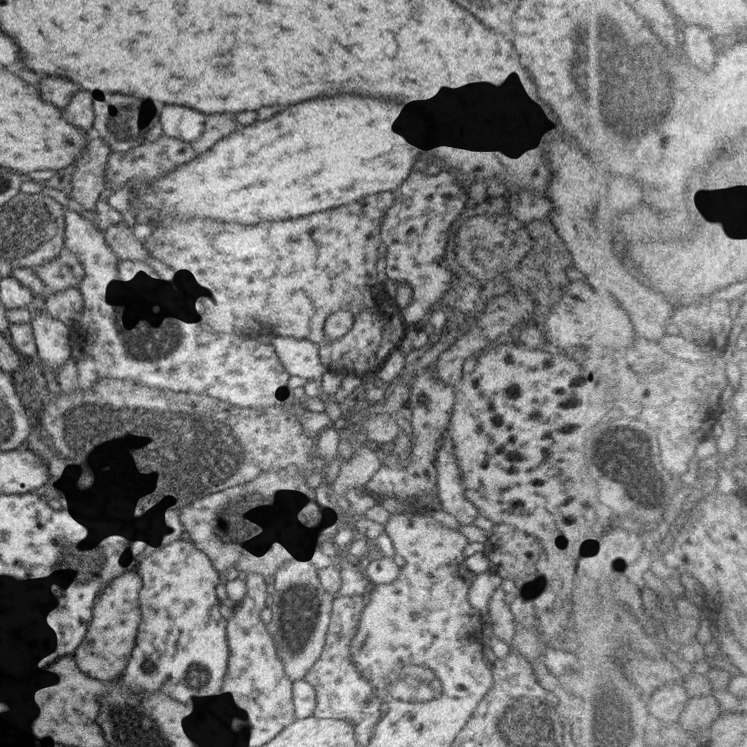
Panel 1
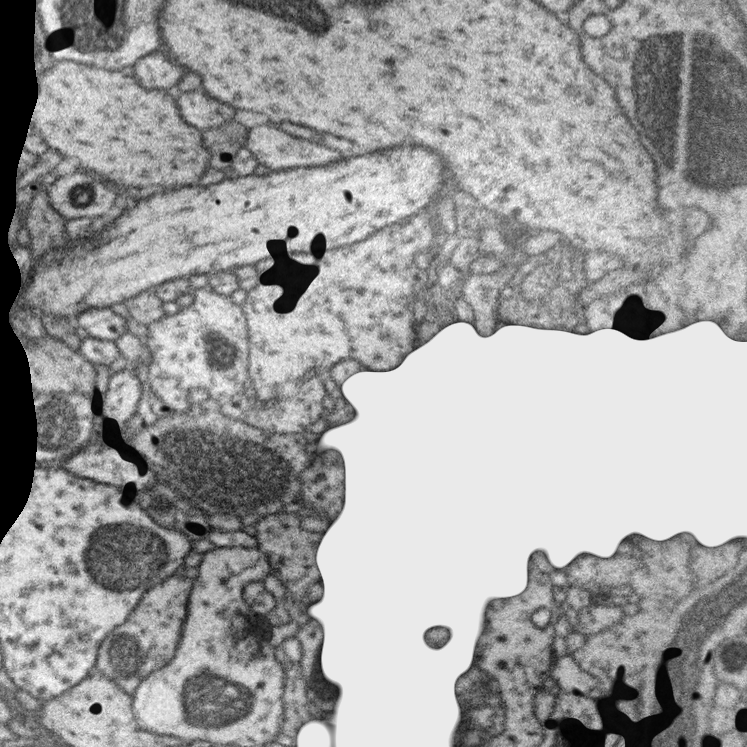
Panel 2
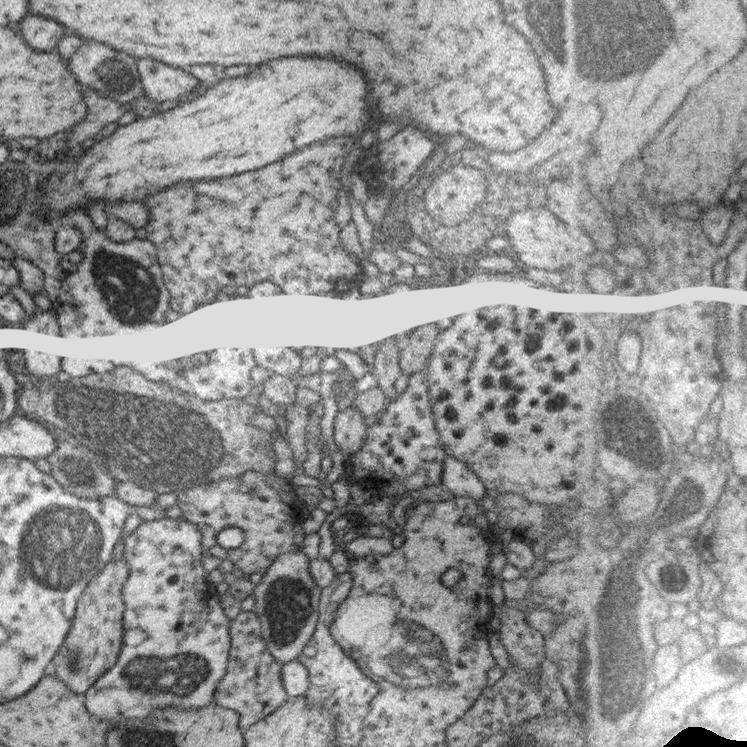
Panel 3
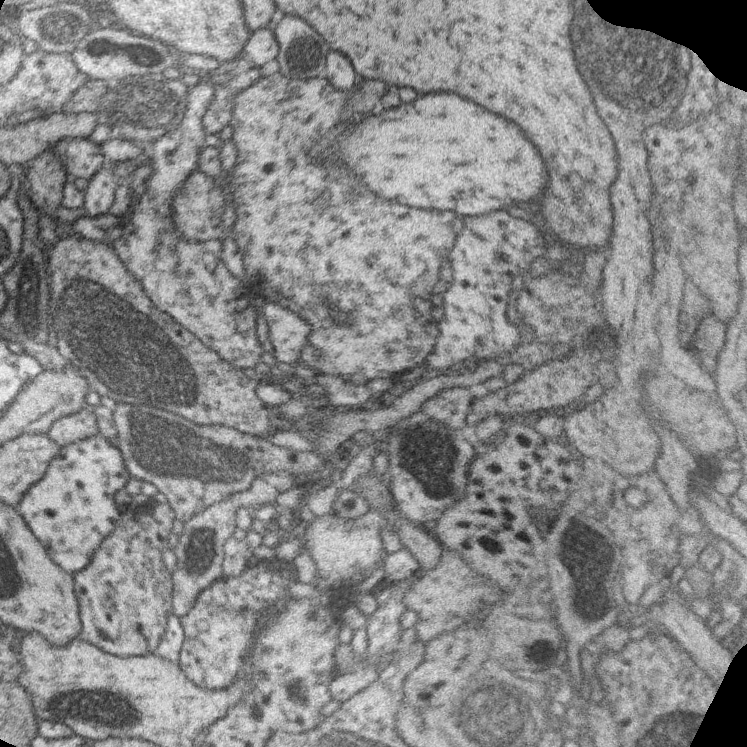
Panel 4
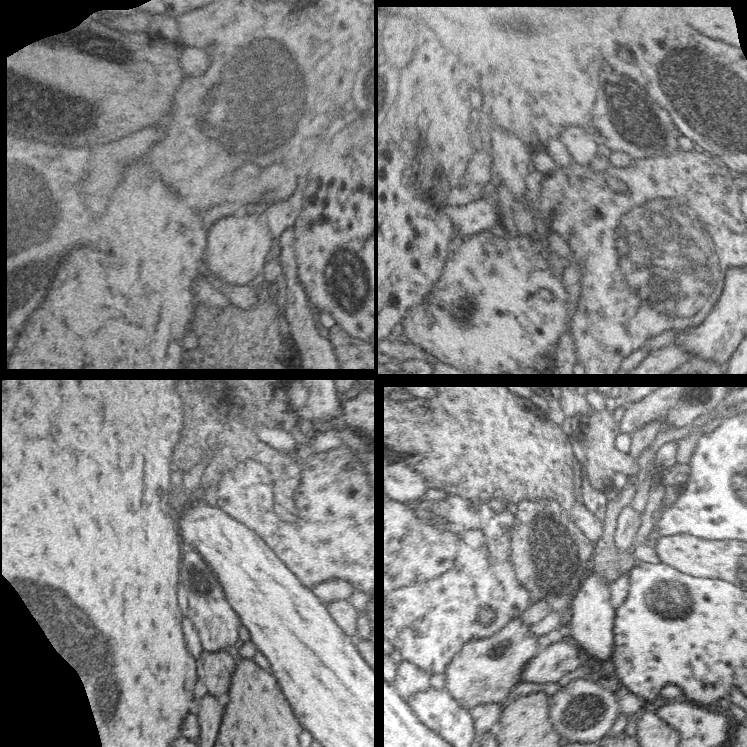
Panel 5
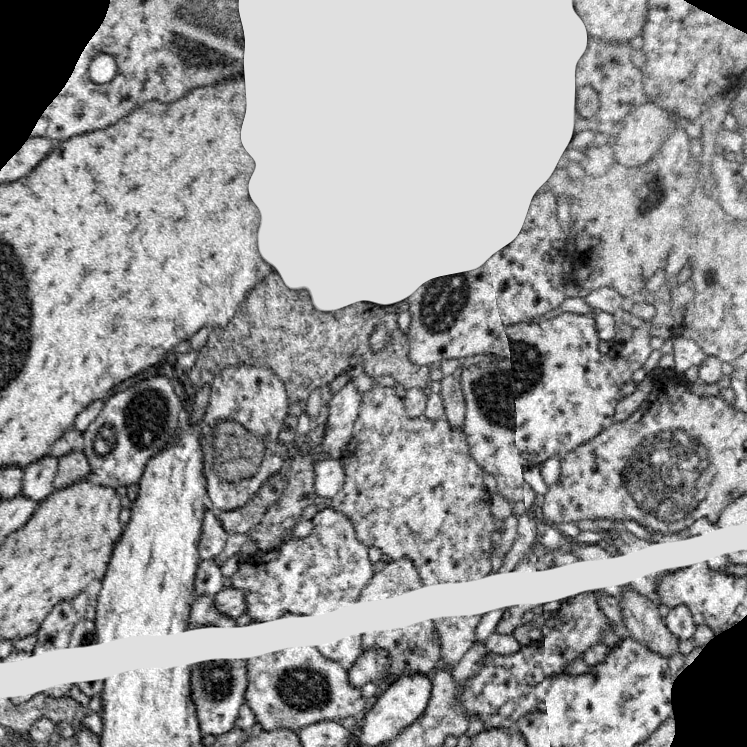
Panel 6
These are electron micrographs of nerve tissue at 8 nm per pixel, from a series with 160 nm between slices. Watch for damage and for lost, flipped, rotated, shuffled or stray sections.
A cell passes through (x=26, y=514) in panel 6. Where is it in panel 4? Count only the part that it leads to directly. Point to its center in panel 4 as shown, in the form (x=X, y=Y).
(x=300, y=52)

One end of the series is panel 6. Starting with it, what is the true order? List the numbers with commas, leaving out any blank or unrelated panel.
6, 5, 2, 3, 1, 4

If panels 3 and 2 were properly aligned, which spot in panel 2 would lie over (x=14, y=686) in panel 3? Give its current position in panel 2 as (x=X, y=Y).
(x=68, y=671)

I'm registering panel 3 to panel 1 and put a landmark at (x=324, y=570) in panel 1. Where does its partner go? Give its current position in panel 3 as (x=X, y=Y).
(x=323, y=552)

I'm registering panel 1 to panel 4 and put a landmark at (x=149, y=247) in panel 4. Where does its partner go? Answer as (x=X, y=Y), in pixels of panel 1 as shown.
(x=123, y=339)

